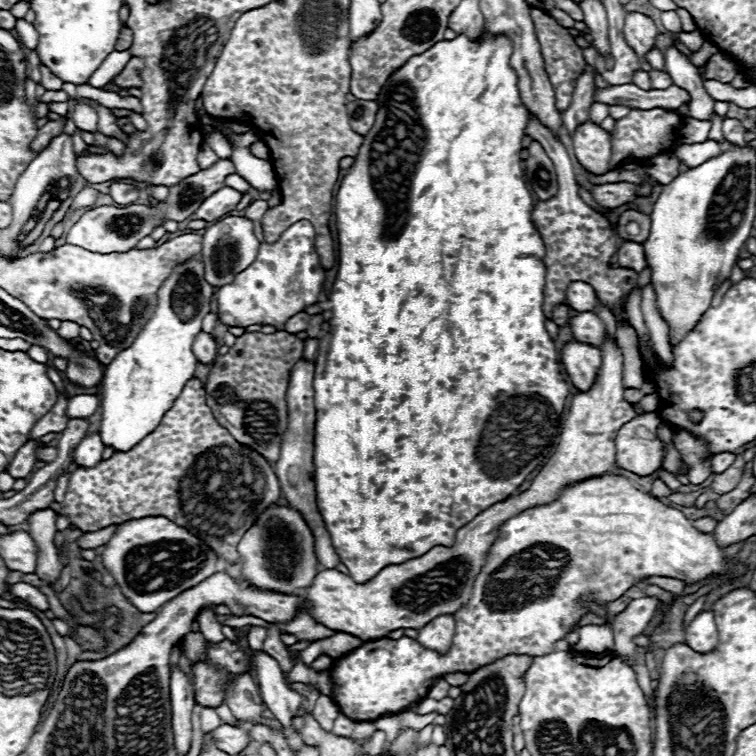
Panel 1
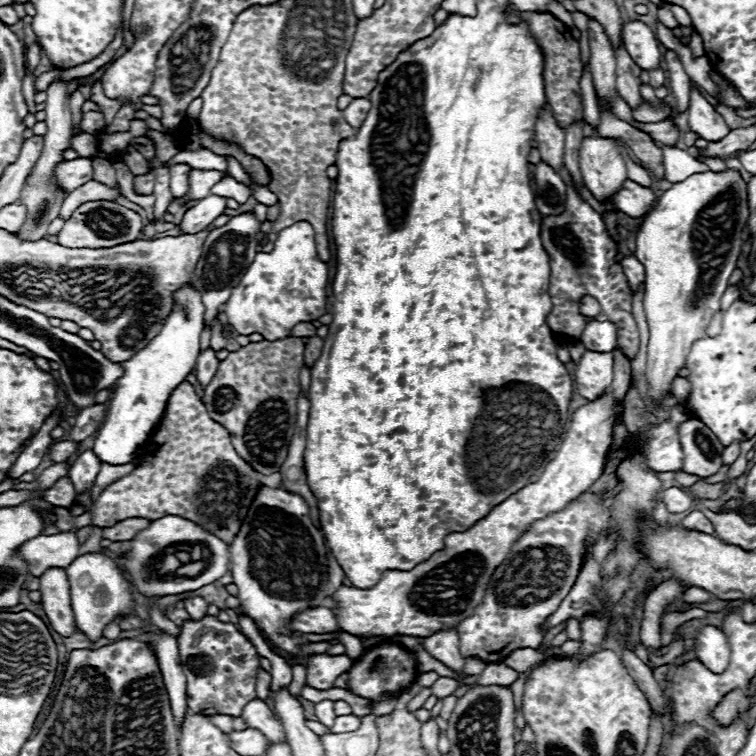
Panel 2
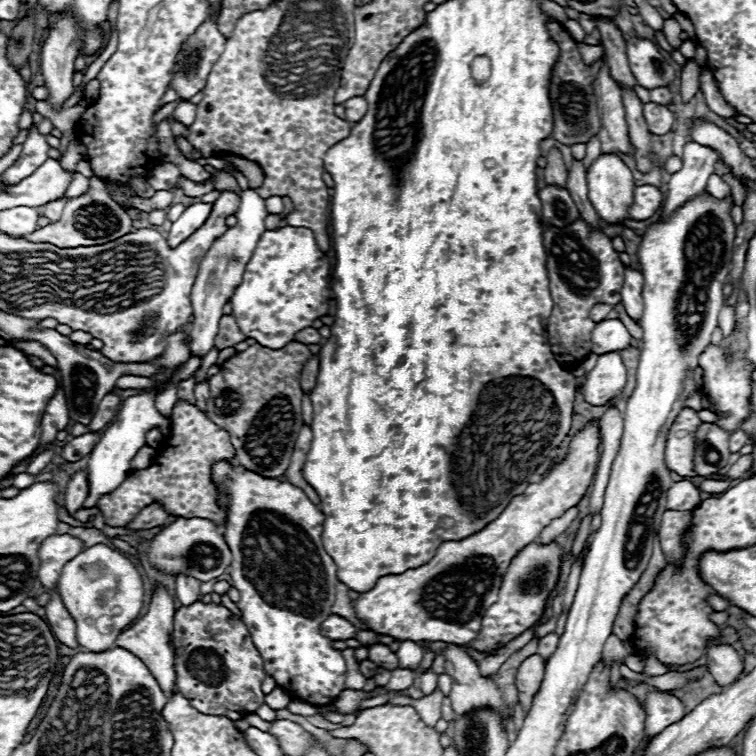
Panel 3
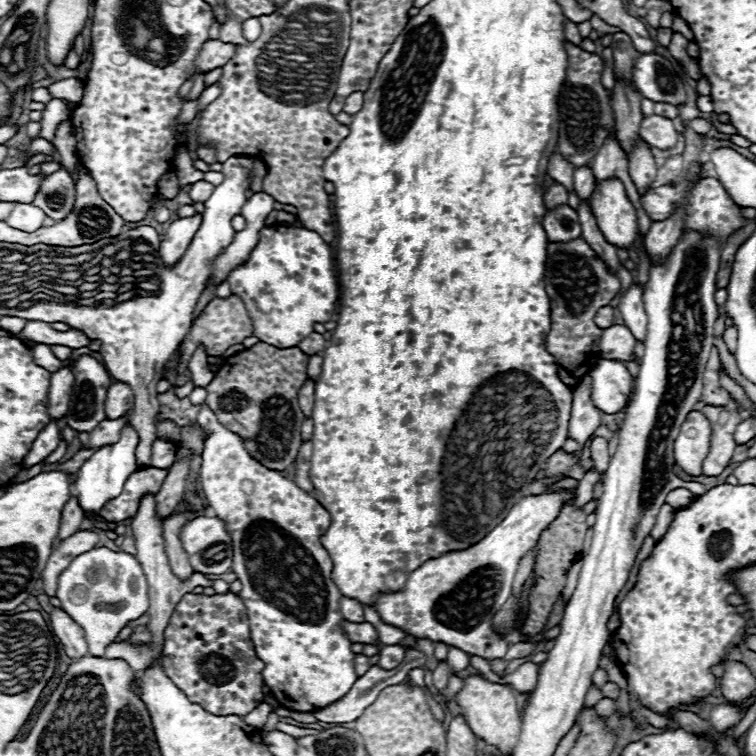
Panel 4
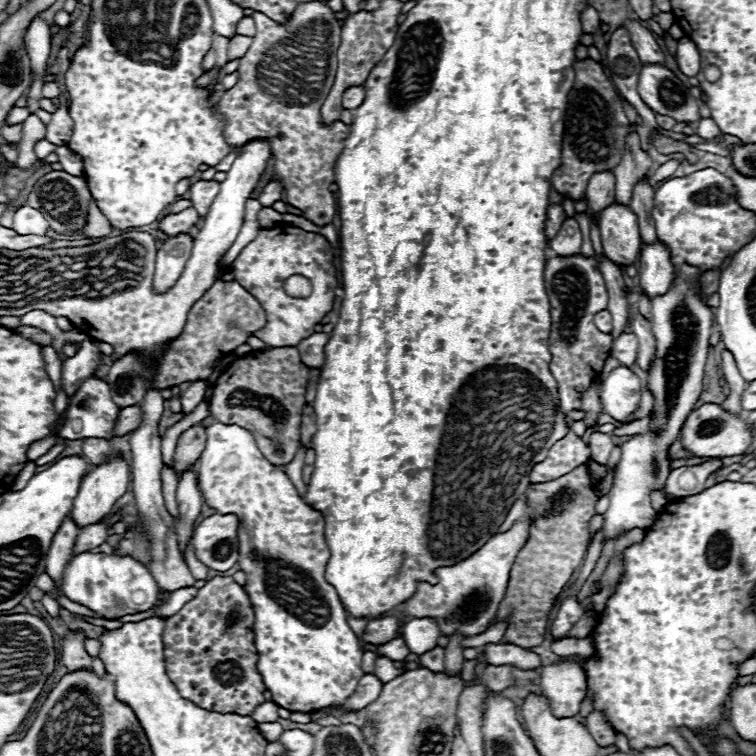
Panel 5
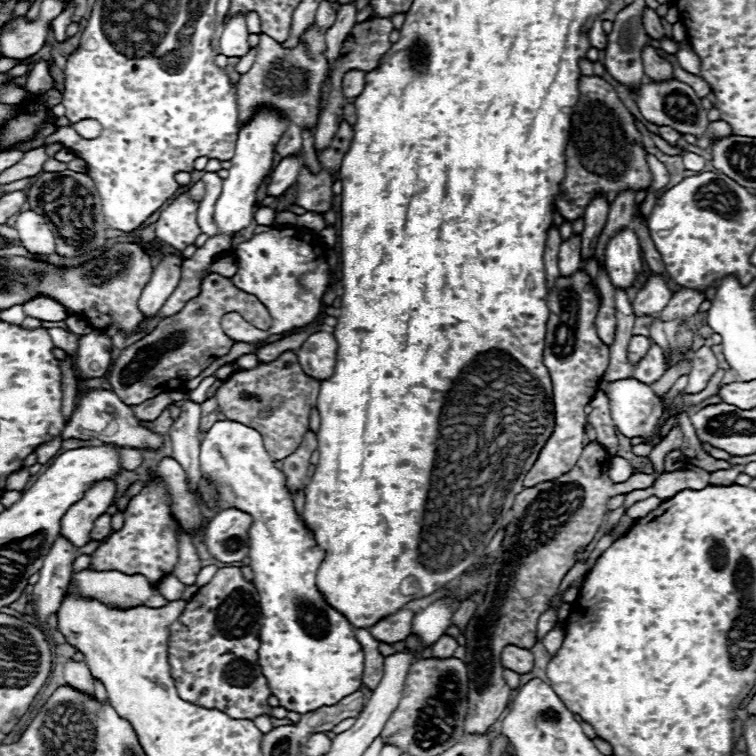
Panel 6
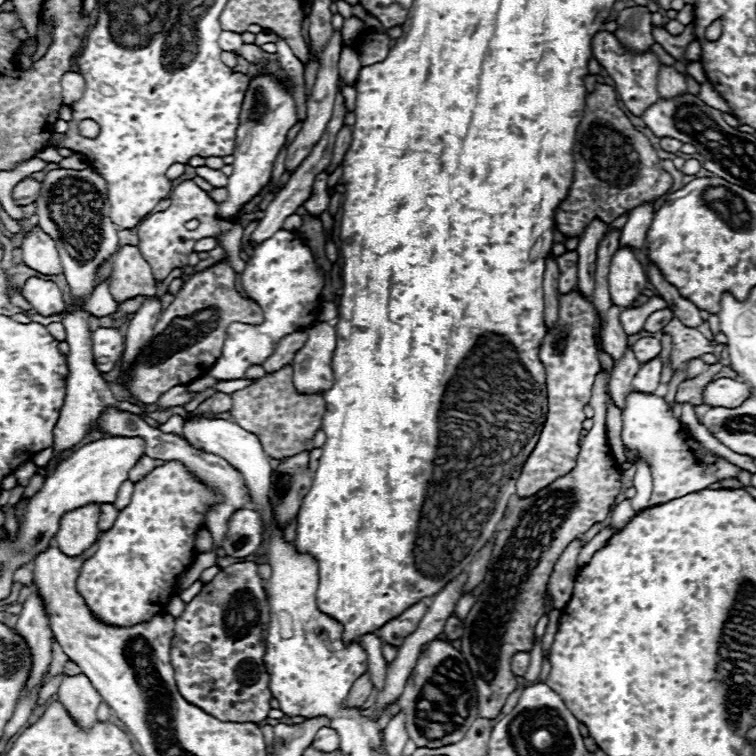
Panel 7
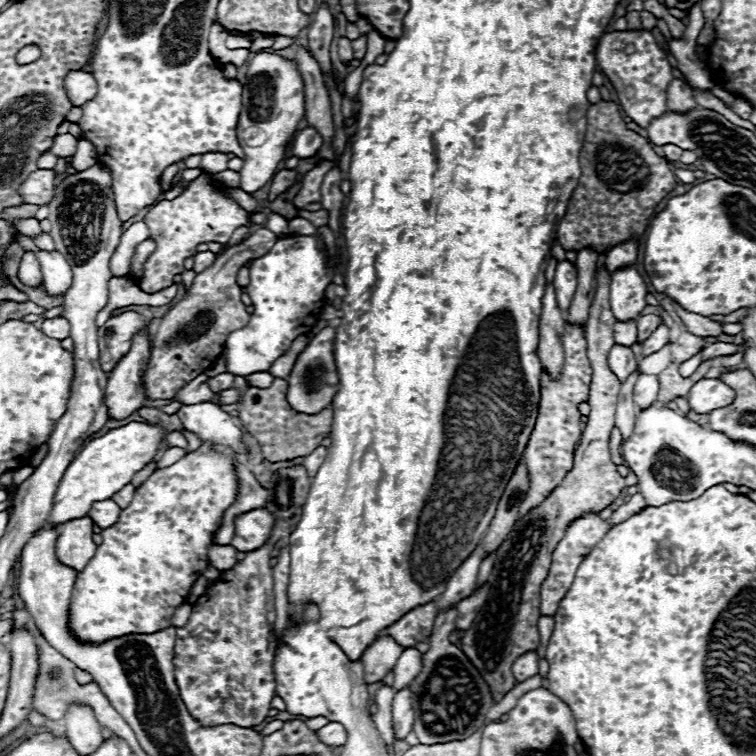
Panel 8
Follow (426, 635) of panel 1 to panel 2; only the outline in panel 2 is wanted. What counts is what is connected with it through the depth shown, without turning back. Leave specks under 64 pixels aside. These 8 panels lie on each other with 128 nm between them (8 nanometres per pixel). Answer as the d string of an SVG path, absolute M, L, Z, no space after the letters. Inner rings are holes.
M450 628L450 630L434 632L432 636L424 638L424 642L422 642L424 650L426 650L432 658L436 658L436 660L440 660L442 664L446 664L448 668L460 672L462 666L464 666L464 658L462 658L460 652L458 652L458 644L460 644L460 642L458 642L458 632L452 630L452 628Z

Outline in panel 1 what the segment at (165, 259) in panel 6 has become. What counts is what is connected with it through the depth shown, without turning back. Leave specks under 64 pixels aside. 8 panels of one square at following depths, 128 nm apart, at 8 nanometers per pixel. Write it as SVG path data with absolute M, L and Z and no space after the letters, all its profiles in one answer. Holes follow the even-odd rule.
M224 186L212 196L208 196L208 200L204 200L204 204L194 212L194 218L202 218L206 222L218 220L220 216L226 216L228 212L236 210L236 204L240 202L240 198L242 194L238 190Z

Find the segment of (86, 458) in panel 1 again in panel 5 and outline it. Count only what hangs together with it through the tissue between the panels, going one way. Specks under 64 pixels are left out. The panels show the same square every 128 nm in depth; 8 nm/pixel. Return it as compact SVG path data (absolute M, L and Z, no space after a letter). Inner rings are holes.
M68 514L62 522L62 526L58 528L56 536L52 538L52 546L48 552L48 560L46 560L46 574L58 584L62 584L62 574L64 568L68 566L68 562L72 560L72 548L74 548L74 540L78 536L78 526L72 520L72 516Z

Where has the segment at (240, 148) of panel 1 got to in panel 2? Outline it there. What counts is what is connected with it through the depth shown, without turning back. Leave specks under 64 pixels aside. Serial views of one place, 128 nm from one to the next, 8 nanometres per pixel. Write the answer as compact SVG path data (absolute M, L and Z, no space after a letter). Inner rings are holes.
M250 178L250 188L254 188L252 196L254 196L258 202L262 202L262 204L266 204L266 206L272 206L272 204L278 202L276 194L268 188L268 184L256 184L256 182Z

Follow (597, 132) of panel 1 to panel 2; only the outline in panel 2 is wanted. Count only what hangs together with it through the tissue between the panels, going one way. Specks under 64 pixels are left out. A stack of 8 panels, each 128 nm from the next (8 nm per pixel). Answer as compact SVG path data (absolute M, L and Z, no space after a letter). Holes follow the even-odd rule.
M588 136L580 144L580 172L584 184L598 200L608 200L622 188L626 166L612 138Z

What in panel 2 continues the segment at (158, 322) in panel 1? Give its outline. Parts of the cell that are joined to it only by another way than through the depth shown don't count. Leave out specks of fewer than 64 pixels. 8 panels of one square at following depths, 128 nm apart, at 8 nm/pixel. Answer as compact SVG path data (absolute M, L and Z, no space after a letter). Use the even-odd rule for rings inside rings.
M186 284L172 294L174 306L168 318L164 320L162 330L130 360L120 362L124 376L112 384L112 398L106 404L106 416L98 430L94 452L100 462L106 464L128 464L132 462L148 444L154 434L170 394L178 388L180 382L194 370L196 358L200 352L200 332L204 322L204 304L200 292Z

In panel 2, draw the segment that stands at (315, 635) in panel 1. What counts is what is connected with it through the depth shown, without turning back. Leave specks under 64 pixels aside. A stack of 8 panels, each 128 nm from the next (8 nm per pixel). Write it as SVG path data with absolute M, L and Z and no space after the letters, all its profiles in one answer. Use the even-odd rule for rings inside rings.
M342 630L334 632L332 636L336 636L336 640L338 640L338 642L342 642L342 644L346 646L346 654L348 654L348 658L350 658L350 660L358 660L358 658L362 656L364 646L362 646L360 638L356 638L356 636L348 634L348 632L342 632Z

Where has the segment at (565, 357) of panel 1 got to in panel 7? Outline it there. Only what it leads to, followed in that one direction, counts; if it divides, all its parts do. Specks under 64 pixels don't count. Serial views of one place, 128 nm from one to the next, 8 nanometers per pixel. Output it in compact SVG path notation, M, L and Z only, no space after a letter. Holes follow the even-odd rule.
M632 390L626 396L626 406L622 410L622 442L626 448L638 450L638 454L650 462L654 478L650 506L664 504L672 498L680 498L690 492L700 492L712 482L738 476L740 470L728 460L708 452L694 436L682 430L680 422L670 412L666 400L656 394L642 394Z

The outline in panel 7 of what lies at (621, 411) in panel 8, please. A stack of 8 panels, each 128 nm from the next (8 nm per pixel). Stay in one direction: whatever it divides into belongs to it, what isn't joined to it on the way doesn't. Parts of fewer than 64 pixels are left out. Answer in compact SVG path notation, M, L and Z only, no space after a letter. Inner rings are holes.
M628 346L628 352L624 352L624 356L614 364L610 376L610 394L618 408L624 406L624 398L632 390L632 378L636 376L638 370L640 370L640 362L634 358L632 348Z

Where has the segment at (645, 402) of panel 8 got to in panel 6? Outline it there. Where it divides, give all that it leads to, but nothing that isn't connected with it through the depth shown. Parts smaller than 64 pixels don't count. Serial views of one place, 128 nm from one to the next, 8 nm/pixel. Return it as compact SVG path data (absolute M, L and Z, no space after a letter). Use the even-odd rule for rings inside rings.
M650 340L650 348L646 352L646 356L634 366L634 378L644 382L644 384L652 384L656 382L664 372L666 372L666 366L664 366L664 354L662 354L662 348Z

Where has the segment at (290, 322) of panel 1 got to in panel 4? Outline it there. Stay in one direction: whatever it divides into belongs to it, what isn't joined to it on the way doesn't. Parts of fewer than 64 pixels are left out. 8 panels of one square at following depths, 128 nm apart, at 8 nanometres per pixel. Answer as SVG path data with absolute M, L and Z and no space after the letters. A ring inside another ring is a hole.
M312 332L312 334L306 336L304 340L300 340L298 348L300 348L302 352L308 352L308 356L312 356L312 354L320 354L320 352L326 348L326 340L324 340L322 334Z

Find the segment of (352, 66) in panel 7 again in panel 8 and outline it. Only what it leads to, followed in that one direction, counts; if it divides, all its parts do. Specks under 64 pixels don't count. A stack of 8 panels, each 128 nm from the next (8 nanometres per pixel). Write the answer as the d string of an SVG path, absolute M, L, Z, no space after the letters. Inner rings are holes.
M338 38L336 40L336 48L338 48L338 56L340 56L340 62L348 66L350 60L354 60L354 50L352 50L352 42L348 38Z

